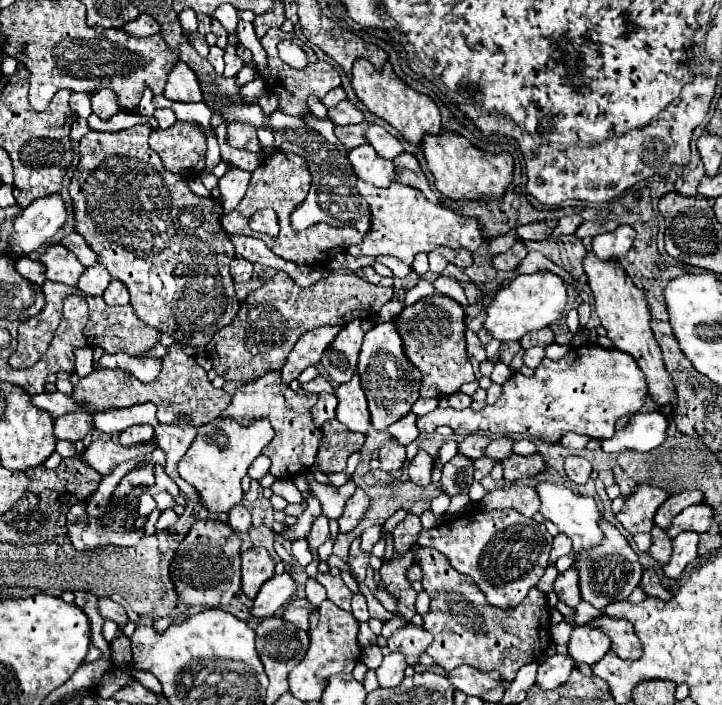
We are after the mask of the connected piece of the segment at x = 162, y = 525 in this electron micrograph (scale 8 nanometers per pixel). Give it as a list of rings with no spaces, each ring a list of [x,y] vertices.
[[[165,510],[162,512],[156,523],[156,529],[159,531],[166,530],[174,525],[179,519],[179,515],[177,515],[173,510]]]

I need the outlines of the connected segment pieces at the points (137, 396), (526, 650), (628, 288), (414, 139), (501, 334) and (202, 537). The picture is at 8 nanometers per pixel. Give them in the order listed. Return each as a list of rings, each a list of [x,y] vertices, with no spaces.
[[[174,342],[168,346],[168,354],[162,360],[162,370],[160,376],[152,382],[140,382],[134,378],[130,372],[122,372],[120,368],[116,370],[94,370],[92,378],[80,378],[80,382],[74,386],[72,398],[76,402],[86,402],[90,408],[108,412],[108,410],[118,410],[118,408],[128,408],[134,404],[144,404],[152,402],[158,406],[158,420],[162,424],[174,424],[182,422],[180,418],[188,418],[190,426],[202,426],[202,422],[208,422],[208,418],[214,418],[230,406],[232,396],[224,390],[218,390],[212,386],[212,382],[206,376],[206,370],[198,366],[196,358],[186,354],[184,346],[180,342]]]
[[[416,548],[416,558],[420,568],[424,570],[424,590],[430,596],[430,612],[424,616],[424,628],[434,636],[434,642],[430,644],[430,648],[426,650],[434,662],[438,666],[442,666],[446,672],[454,670],[456,666],[468,664],[474,666],[480,672],[500,672],[502,674],[502,684],[504,688],[508,688],[516,676],[516,672],[528,664],[538,660],[550,646],[550,612],[548,612],[548,600],[546,594],[542,590],[538,590],[536,586],[530,590],[530,594],[512,610],[502,610],[498,606],[492,606],[486,600],[486,594],[482,594],[482,590],[478,590],[476,582],[466,578],[466,574],[460,574],[458,570],[454,570],[454,566],[438,552],[432,548]]]
[[[588,250],[584,256],[584,272],[588,276],[588,284],[594,294],[594,308],[600,316],[602,326],[608,330],[608,336],[612,338],[614,346],[620,348],[622,352],[628,352],[630,356],[634,356],[634,360],[646,374],[648,394],[652,396],[652,400],[658,402],[660,406],[666,406],[666,404],[674,406],[676,398],[674,398],[672,378],[664,368],[660,346],[652,334],[650,306],[646,302],[646,296],[642,294],[642,290],[638,290],[634,286],[634,282],[624,272],[624,268],[620,266],[618,260],[600,260],[596,254],[592,254],[592,250]]]
[[[358,58],[354,62],[352,86],[354,86],[356,96],[366,104],[370,112],[374,112],[376,116],[392,124],[412,144],[420,144],[424,132],[438,134],[442,126],[440,126],[440,112],[438,112],[436,102],[430,96],[412,90],[404,80],[400,80],[388,60],[384,64],[386,66],[382,66],[382,70],[376,70],[376,66],[368,58]]]
[[[542,270],[534,274],[522,274],[514,278],[510,286],[502,288],[496,294],[492,304],[488,306],[488,318],[484,326],[498,340],[506,340],[506,342],[520,340],[524,334],[532,330],[552,326],[554,322],[558,322],[566,312],[566,304],[568,304],[568,292],[560,276],[556,276],[554,272],[542,272]]]
[[[196,522],[172,560],[172,580],[180,600],[206,608],[228,604],[240,590],[240,544],[242,540],[226,522]]]

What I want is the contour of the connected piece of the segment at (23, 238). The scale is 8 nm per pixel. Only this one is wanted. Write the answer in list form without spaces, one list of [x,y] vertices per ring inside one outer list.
[[[48,194],[44,198],[34,200],[14,222],[14,234],[10,236],[14,258],[26,256],[40,246],[44,246],[50,238],[54,238],[66,224],[68,212],[60,194]]]

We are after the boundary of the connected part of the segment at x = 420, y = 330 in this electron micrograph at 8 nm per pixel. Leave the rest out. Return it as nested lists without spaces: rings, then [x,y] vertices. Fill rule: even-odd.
[[[440,294],[426,296],[416,304],[406,306],[394,322],[398,322],[398,332],[406,342],[406,354],[410,362],[414,362],[422,370],[422,398],[450,396],[458,392],[462,384],[476,380],[466,354],[464,308],[456,300]]]

